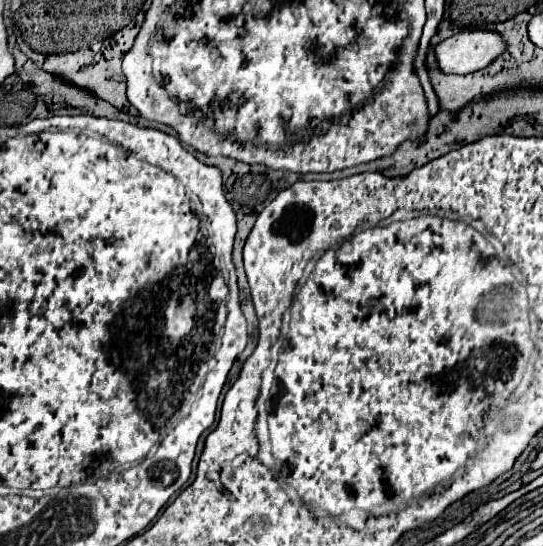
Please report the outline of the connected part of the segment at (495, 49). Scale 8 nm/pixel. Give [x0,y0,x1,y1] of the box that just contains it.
[435,29,507,73]

